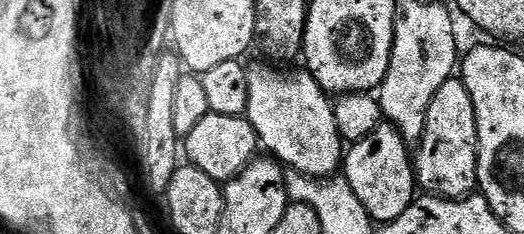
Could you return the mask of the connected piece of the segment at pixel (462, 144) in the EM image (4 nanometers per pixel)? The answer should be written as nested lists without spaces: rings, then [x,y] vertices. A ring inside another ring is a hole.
[[[461,77],[450,78],[436,92],[432,104],[428,108],[428,120],[424,128],[424,136],[420,143],[422,151],[416,154],[416,182],[422,186],[427,195],[435,198],[465,198],[475,193],[478,184],[478,129],[476,128],[476,112],[472,108],[472,96],[468,96],[468,88],[464,88]]]

